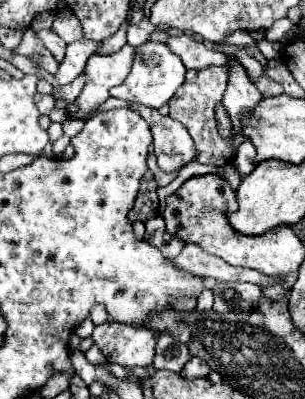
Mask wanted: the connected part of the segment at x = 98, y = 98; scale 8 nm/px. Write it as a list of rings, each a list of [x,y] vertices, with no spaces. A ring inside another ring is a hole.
[[[125,44],[115,54],[91,56],[85,66],[87,84],[83,92],[77,96],[77,100],[73,102],[77,110],[71,112],[69,116],[75,120],[85,120],[91,114],[95,114],[101,108],[101,104],[109,98],[109,88],[123,84],[123,80],[131,72],[133,56],[135,56],[135,48],[131,48],[129,44]]]

